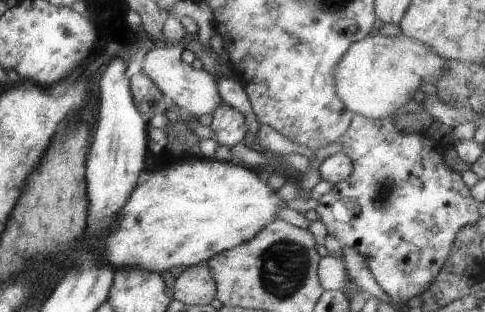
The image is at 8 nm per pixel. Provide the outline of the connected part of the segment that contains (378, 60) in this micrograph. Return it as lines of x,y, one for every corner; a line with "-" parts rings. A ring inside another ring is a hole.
377,34
373,37
366,35
359,41
351,43
347,47
347,51
335,63
335,67
333,67
333,85
337,97
354,114
364,115
365,119
393,117
399,107
413,99
413,95
419,91
422,82
441,79
441,75
447,71
445,61
447,59
433,53
429,47
425,47
419,41
413,41
409,37
403,37
403,35
383,36

